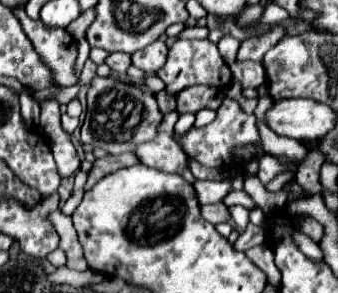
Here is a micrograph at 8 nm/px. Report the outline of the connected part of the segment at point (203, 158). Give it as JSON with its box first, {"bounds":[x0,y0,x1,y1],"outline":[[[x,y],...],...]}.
{"bounds":[180,99,262,169],"outline":[[[224,99],[224,103],[218,109],[216,119],[206,125],[206,127],[192,127],[188,133],[184,133],[180,137],[180,147],[188,153],[188,157],[192,157],[194,161],[198,161],[200,165],[206,167],[216,167],[216,169],[226,169],[226,157],[234,159],[234,153],[238,147],[262,147],[262,139],[260,139],[260,131],[256,127],[254,115],[248,115],[240,109],[240,105],[232,99]]]}

